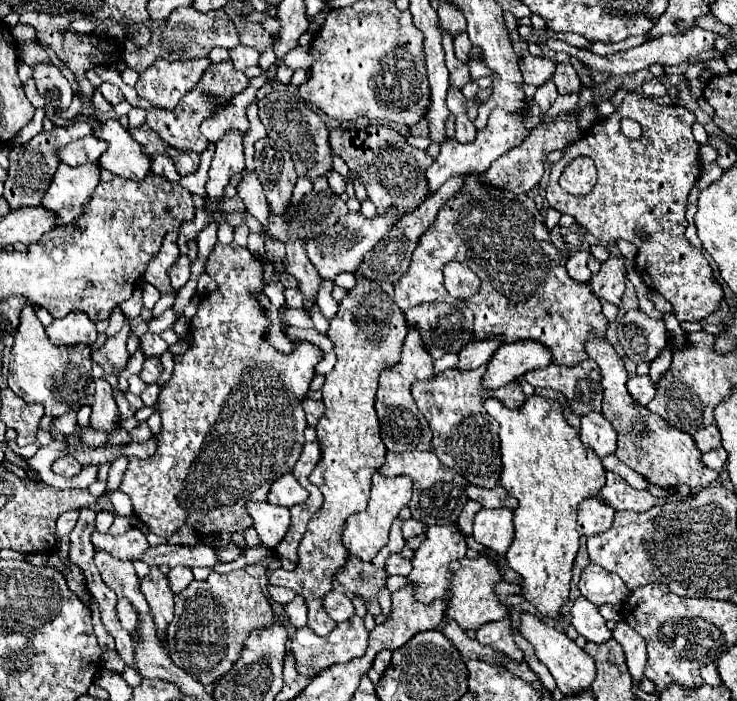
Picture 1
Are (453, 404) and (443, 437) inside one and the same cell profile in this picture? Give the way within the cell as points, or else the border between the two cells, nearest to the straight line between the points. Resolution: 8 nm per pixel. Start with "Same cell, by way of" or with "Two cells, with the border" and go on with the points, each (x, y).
Same cell, by way of (446, 413)

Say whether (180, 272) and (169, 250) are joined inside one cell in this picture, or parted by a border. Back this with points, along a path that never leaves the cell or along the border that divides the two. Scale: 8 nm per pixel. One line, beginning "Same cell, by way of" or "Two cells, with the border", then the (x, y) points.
Two cells, with the border (177, 291), (175, 291), (174, 288), (171, 287), (169, 269), (172, 266), (174, 266), (175, 261), (178, 260), (178, 258), (181, 255)

